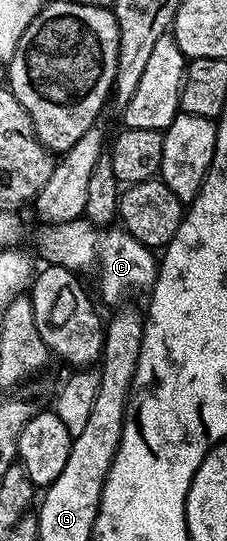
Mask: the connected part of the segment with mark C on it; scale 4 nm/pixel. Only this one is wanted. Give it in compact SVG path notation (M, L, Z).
M83 217L72 220L70 223L48 224L38 236L38 250L45 259L44 262L48 264L62 266L75 272L83 272L82 270L92 272L96 268L96 284L100 287L100 296L106 303L112 304L111 306L123 305L131 301L128 299L138 295L139 292L147 293L156 283L157 253L142 242L138 242L138 239L132 237L120 226L101 226Z

